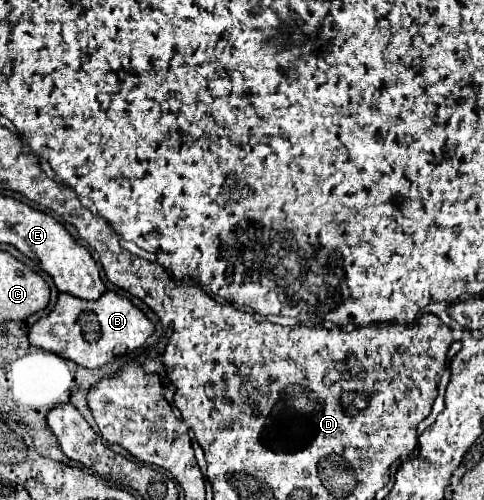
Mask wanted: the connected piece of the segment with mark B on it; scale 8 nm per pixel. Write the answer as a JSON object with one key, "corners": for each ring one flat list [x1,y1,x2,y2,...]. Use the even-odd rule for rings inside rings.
{"corners":[[105,292,99,300,81,300,71,294,59,294,53,312,33,324,29,342,35,348,51,350,57,356,67,358,79,366,99,368,141,348,153,332,155,328,149,318,137,306,133,306,129,298,117,292],[57,326,63,328,63,334,55,332]]}

